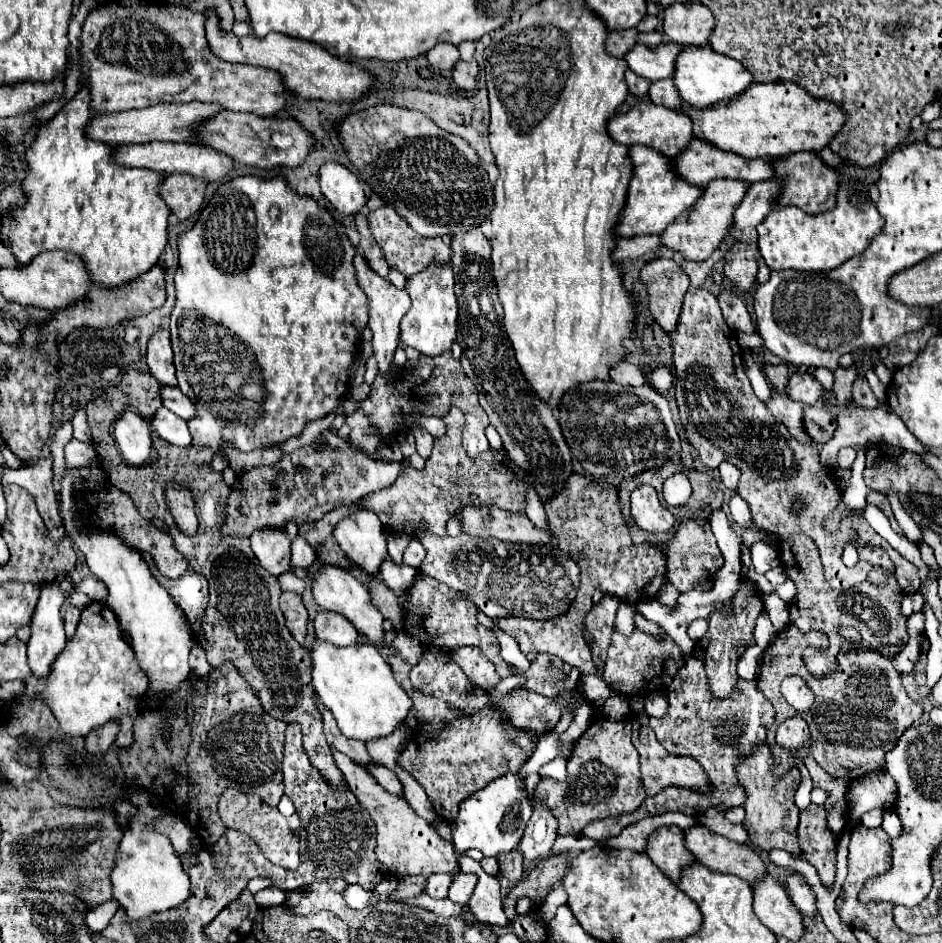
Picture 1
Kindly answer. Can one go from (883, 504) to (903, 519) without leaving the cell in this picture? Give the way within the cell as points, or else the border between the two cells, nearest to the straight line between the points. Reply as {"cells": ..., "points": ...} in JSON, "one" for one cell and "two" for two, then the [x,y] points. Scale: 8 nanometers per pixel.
{"cells":"two","points":[[886,495],[903,534]]}

